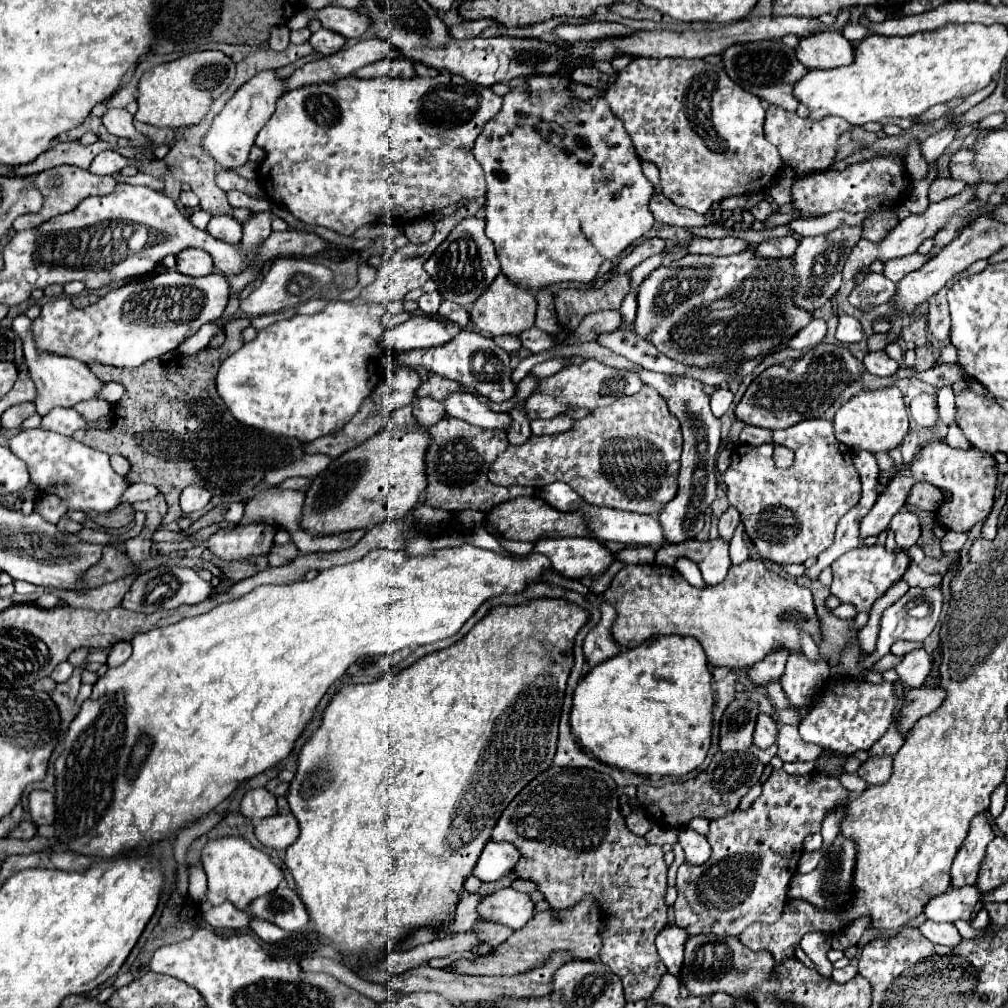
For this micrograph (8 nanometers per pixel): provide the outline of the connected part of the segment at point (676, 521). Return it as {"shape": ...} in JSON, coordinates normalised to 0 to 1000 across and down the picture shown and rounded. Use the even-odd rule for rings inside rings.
{"shape":[[[634,364],[636,376],[650,384],[656,394],[660,394],[664,408],[674,416],[678,428],[678,451],[676,451],[676,465],[674,465],[674,485],[668,497],[664,497],[658,507],[654,509],[654,519],[658,523],[660,539],[676,539],[682,535],[689,535],[691,529],[699,521],[699,507],[709,497],[709,451],[715,439],[715,420],[705,410],[703,392],[699,390],[699,380],[691,378],[684,372],[658,372],[646,370]]]}

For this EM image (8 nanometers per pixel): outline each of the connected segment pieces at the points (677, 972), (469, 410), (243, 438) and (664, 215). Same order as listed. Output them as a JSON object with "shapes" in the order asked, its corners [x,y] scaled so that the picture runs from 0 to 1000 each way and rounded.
{"shapes":[[[[662,918],[654,928],[652,928],[652,943],[658,951],[658,955],[662,957],[664,965],[670,967],[674,971],[674,979],[676,979],[676,989],[684,989],[684,985],[680,983],[680,977],[676,975],[676,959],[678,959],[678,947],[680,947],[680,932],[684,932],[682,924],[672,920],[672,918]]],[[[451,388],[439,396],[441,408],[445,414],[459,416],[463,420],[469,420],[473,424],[481,426],[503,426],[507,420],[507,414],[503,410],[491,410],[483,402],[475,400],[475,396],[467,390]]],[[[229,316],[223,322],[223,340],[219,344],[203,344],[193,352],[180,352],[180,362],[160,360],[148,356],[140,364],[108,364],[102,360],[88,360],[96,376],[114,378],[124,384],[120,398],[112,402],[108,428],[74,428],[74,436],[94,443],[106,451],[122,451],[130,465],[128,479],[150,479],[166,497],[164,519],[172,519],[180,511],[178,491],[184,483],[195,481],[209,487],[209,491],[245,489],[269,465],[283,463],[301,453],[301,441],[285,438],[275,432],[263,432],[233,418],[215,392],[213,372],[219,356],[227,354],[241,342],[239,328],[247,316]]],[[[648,193],[646,197],[646,209],[650,213],[650,219],[670,223],[670,225],[703,225],[703,223],[719,223],[717,217],[705,217],[701,213],[691,213],[684,207],[672,205],[666,201],[660,193]]]]}

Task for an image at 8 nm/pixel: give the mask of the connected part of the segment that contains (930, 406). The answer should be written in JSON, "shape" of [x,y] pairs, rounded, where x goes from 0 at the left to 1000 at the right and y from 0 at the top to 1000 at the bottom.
{"shape":[[[924,390],[910,392],[902,402],[904,414],[914,426],[928,426],[930,424],[930,394]]]}

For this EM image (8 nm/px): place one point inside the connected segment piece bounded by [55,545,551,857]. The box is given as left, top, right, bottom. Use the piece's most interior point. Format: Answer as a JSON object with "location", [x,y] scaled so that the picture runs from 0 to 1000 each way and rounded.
{"location":[200,698]}

